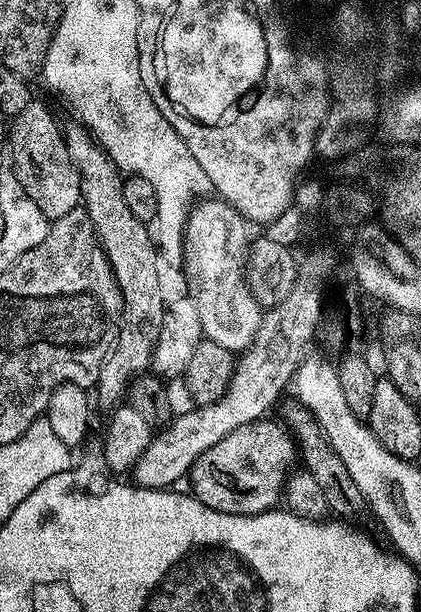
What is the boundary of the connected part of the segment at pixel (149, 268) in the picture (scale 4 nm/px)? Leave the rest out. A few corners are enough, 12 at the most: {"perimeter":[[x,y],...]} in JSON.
{"perimeter":[[80,124],[65,143],[81,205],[121,293],[117,340],[99,368],[113,408],[150,369],[167,304],[150,227],[125,178]]}

